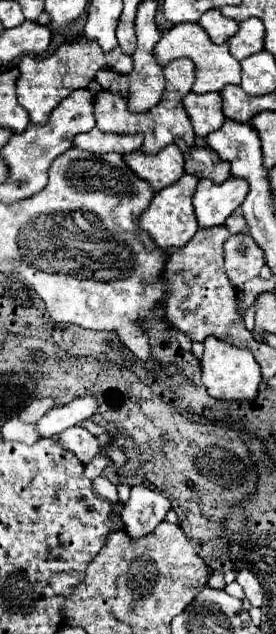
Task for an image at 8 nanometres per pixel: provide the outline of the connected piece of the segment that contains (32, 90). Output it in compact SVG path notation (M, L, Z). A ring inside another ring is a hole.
M80 39L76 43L66 43L62 47L58 47L50 57L46 59L32 59L32 57L22 57L18 69L20 69L20 77L16 81L16 93L18 93L18 103L28 111L30 115L30 123L34 125L44 125L52 113L52 109L64 99L68 97L74 89L86 89L90 81L94 81L96 73L100 69L112 67L116 73L128 75L132 71L132 59L128 55L124 55L120 49L114 49L110 55L102 53L100 45L96 45L96 41L88 43L86 39Z

